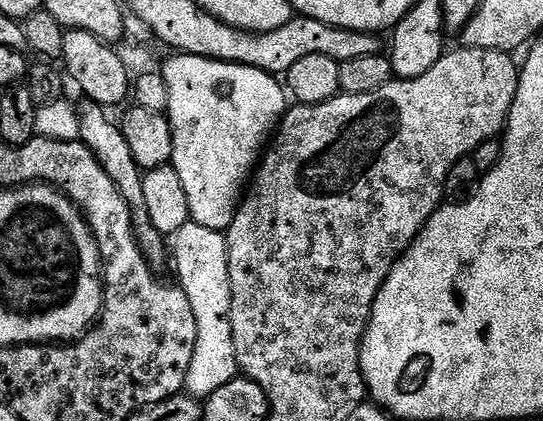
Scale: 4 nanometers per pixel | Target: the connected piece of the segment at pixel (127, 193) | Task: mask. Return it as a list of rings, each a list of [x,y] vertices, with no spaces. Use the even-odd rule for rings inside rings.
[[[84,100],[78,106],[79,111],[79,140],[93,151],[97,163],[105,167],[105,175],[117,183],[117,191],[125,199],[125,203],[131,208],[131,224],[135,226],[135,238],[144,257],[151,262],[152,266],[159,267],[163,260],[168,260],[169,245],[164,234],[153,227],[149,219],[149,211],[145,211],[145,187],[143,186],[143,173],[139,164],[133,159],[133,151],[129,151],[129,143],[125,143],[125,135],[118,124],[115,125],[107,118],[108,110],[104,106],[96,105],[95,102]],[[83,104],[83,105],[82,105]]]

